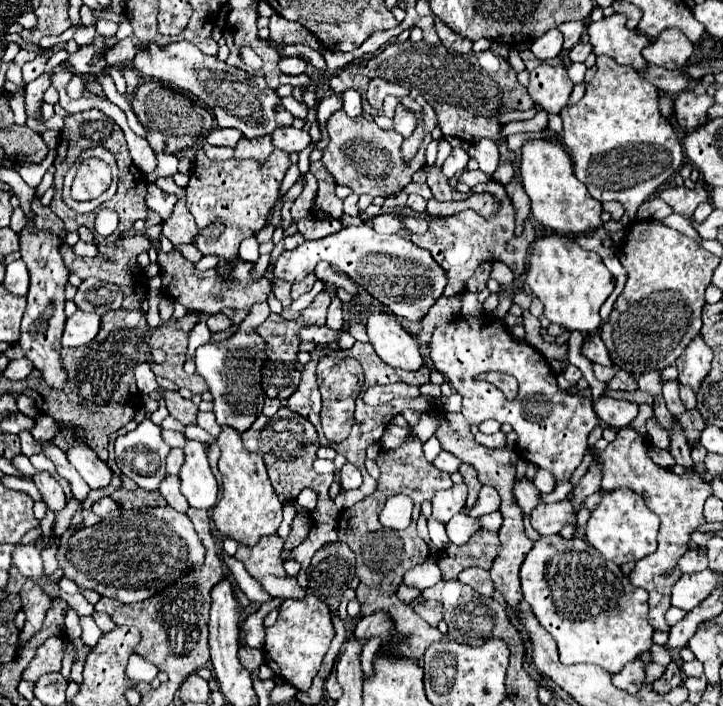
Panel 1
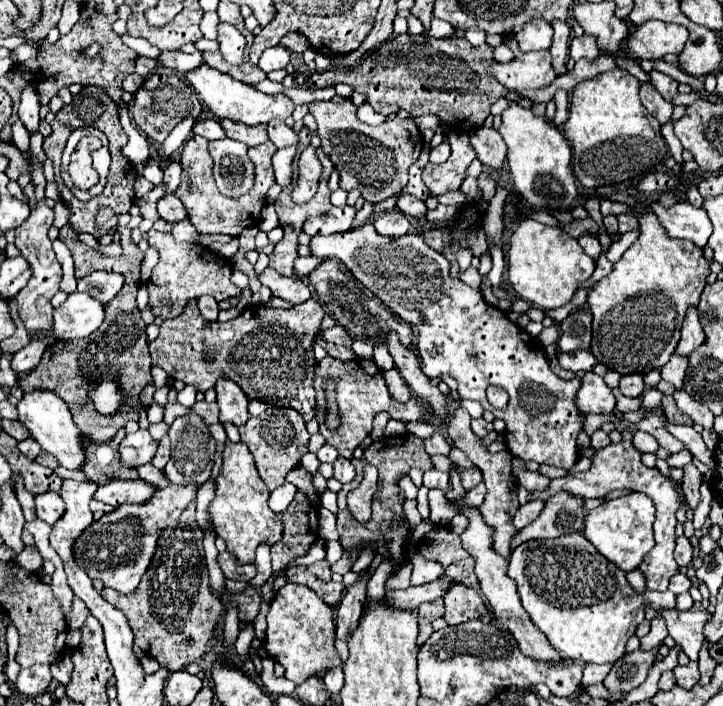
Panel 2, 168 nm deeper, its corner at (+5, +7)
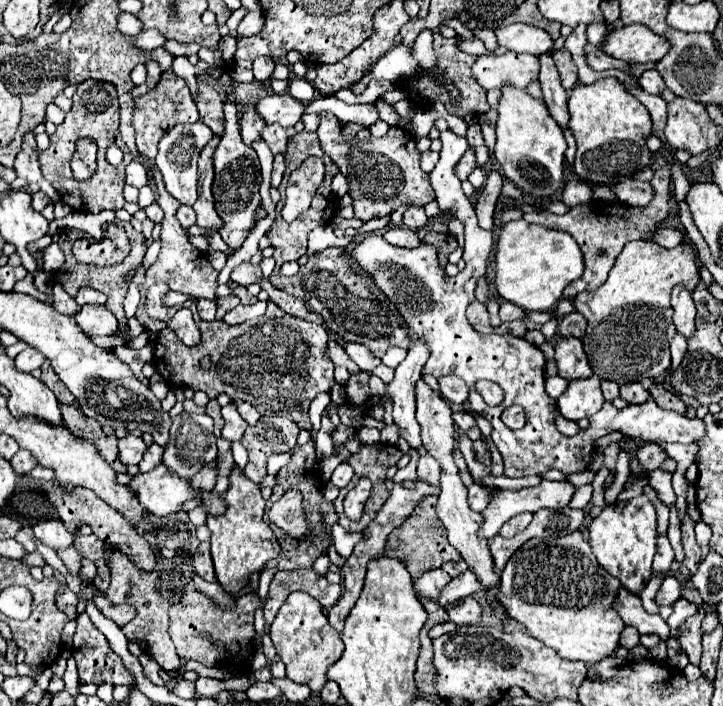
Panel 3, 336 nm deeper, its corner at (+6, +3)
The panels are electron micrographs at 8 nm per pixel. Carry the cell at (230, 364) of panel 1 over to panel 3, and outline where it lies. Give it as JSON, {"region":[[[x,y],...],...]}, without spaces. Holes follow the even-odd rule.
{"region":[[[228,404],[222,408],[222,416],[224,416],[224,428],[222,428],[222,438],[234,442],[234,440],[242,440],[248,424],[242,420],[242,416],[236,412],[236,404]]]}

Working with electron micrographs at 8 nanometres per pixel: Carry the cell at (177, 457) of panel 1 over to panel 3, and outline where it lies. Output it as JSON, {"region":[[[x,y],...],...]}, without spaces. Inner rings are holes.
{"region":[[[152,444],[152,446],[148,446],[146,448],[146,452],[144,452],[144,458],[140,460],[140,464],[138,464],[138,468],[140,468],[140,472],[148,472],[148,470],[152,470],[154,466],[158,466],[162,460],[162,448],[158,446],[158,444]]]}

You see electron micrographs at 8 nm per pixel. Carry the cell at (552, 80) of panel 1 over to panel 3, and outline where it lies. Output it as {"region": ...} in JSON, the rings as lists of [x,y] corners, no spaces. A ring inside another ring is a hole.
{"region":[[[506,52],[502,56],[484,54],[472,66],[474,78],[486,90],[500,88],[504,82],[510,82],[516,88],[526,88],[530,82],[538,80],[540,62],[532,54]]]}

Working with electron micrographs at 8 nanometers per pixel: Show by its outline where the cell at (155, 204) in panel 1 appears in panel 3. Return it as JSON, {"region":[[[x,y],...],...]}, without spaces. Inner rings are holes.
{"region":[[[180,206],[176,218],[178,218],[178,222],[182,224],[182,228],[190,228],[190,226],[196,222],[196,214],[194,214],[192,206]]]}

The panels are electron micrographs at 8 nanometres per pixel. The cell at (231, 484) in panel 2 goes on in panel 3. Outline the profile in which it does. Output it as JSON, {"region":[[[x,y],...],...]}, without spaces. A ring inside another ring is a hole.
{"region":[[[234,468],[230,474],[230,488],[224,494],[224,500],[228,504],[226,514],[216,518],[208,516],[206,526],[212,532],[210,544],[216,580],[224,592],[234,596],[248,586],[250,574],[260,572],[270,560],[274,560],[280,554],[280,544],[276,542],[276,536],[270,530],[270,526],[262,520],[266,502],[260,496],[260,488],[254,482],[250,482],[244,474],[240,474],[238,468]]]}

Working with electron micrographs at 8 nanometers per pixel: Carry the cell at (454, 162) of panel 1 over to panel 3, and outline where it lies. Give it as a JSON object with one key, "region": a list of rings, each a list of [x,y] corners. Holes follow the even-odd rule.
{"region":[[[432,150],[422,152],[422,158],[420,158],[420,166],[422,166],[422,170],[424,170],[424,172],[432,172],[434,166],[436,166],[436,162],[438,162],[438,158],[440,158],[438,152],[432,152]]]}

